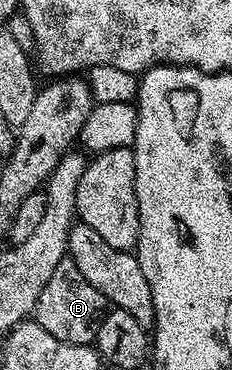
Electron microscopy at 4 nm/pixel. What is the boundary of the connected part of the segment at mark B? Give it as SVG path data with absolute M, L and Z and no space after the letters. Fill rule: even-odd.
M66 256L58 264L58 268L54 268L46 288L42 288L36 302L34 320L42 328L46 328L46 332L50 332L54 340L62 340L66 344L90 346L95 343L98 328L109 309L108 298L102 296L102 292L98 292L98 288L94 288L94 284L90 284L90 280L82 276L78 264L74 264L74 260Z

